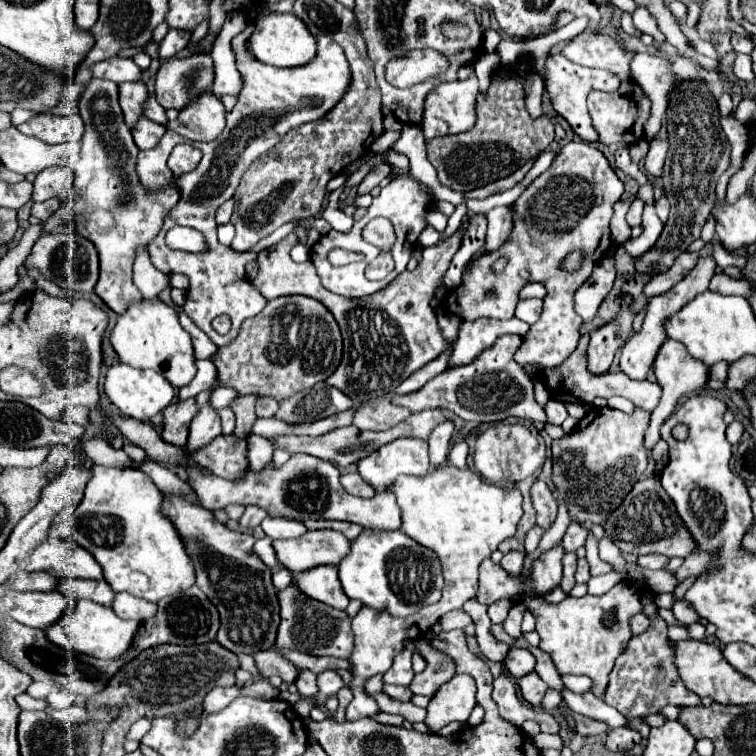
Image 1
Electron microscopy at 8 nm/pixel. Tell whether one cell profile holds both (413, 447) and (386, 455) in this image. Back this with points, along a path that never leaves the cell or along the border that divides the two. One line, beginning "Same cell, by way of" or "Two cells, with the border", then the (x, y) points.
Same cell, by way of (400, 453)

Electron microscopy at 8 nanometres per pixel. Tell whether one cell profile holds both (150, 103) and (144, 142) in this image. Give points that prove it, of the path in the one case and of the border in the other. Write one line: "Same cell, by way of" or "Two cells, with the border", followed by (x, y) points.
Two cells, with the border (142, 115), (146, 116), (149, 120), (152, 120), (153, 122), (157, 122), (157, 124), (165, 125)

